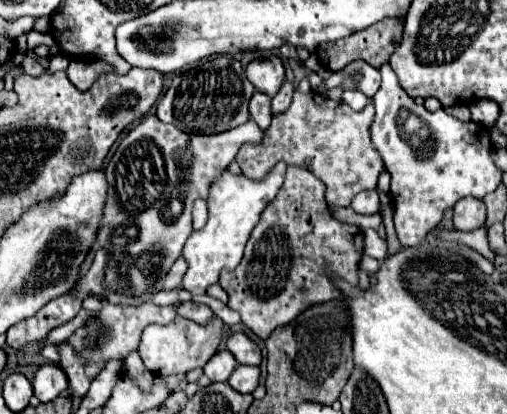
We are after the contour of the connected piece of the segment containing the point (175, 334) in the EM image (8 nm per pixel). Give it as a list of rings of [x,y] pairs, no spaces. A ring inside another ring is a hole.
[[[176,317],[168,325],[148,325],[142,333],[142,341],[138,347],[138,353],[146,365],[148,371],[154,375],[184,375],[192,369],[202,369],[208,359],[218,351],[218,345],[222,341],[222,327],[224,323],[218,317],[212,317],[212,321],[200,325],[184,317]]]

